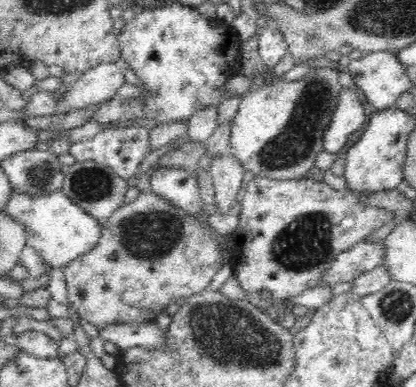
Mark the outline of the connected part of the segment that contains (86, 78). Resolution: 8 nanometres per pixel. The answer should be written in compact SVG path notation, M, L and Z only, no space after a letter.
M121 57L116 63L100 64L82 73L76 82L67 85L66 92L58 99L58 113L101 104L116 97L118 89L126 85L128 69L132 69L130 62Z

